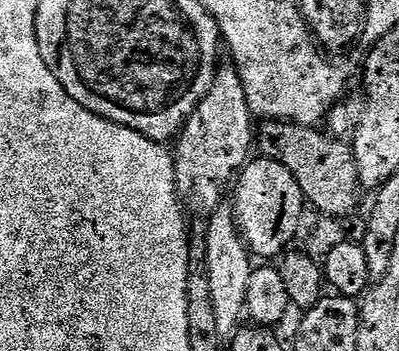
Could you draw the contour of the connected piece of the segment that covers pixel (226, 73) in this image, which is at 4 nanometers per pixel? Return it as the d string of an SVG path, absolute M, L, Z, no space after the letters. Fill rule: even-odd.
M221 66L217 70L206 97L202 97L202 101L194 109L194 113L188 118L184 130L180 132L174 143L176 194L180 196L183 206L191 214L193 211L196 215L204 215L203 217L211 217L225 202L224 190L227 187L229 190L230 184L239 176L244 164L249 162L253 154L252 149L254 151L254 127L252 131L254 116L246 101L246 89L235 66L227 66Z

